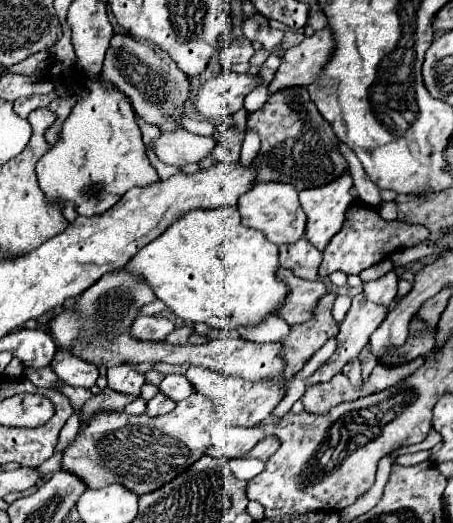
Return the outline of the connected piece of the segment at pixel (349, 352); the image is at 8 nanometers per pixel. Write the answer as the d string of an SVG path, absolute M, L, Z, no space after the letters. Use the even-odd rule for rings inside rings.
M357 294L353 298L353 304L351 304L345 320L339 324L339 334L335 336L337 348L335 348L333 356L319 370L315 370L315 374L311 374L305 384L313 386L319 382L327 382L335 374L339 374L347 362L351 362L353 358L359 356L361 348L369 342L369 336L379 328L379 324L385 320L385 316L387 316L385 306L373 304L373 302L365 300L363 294Z

